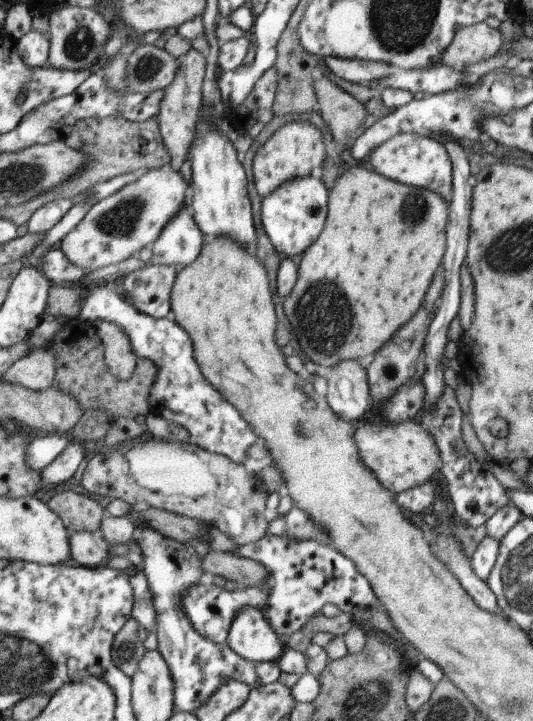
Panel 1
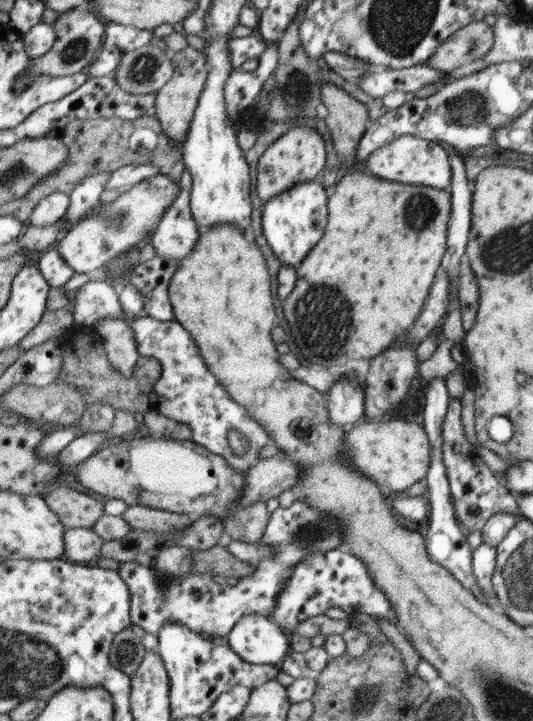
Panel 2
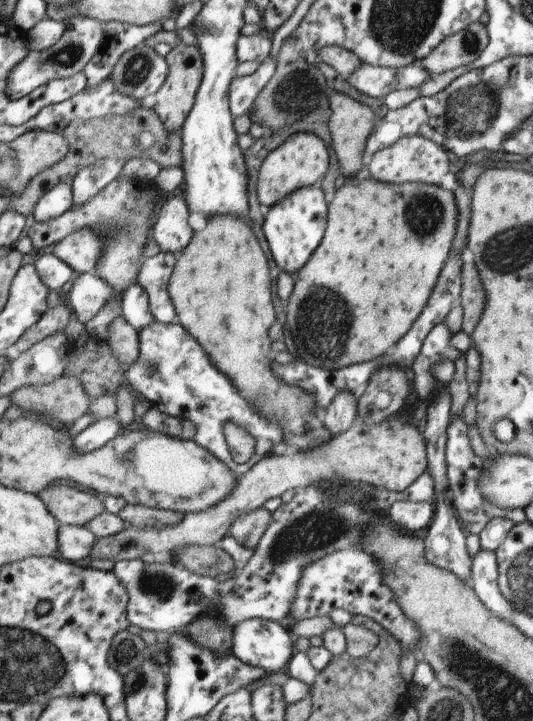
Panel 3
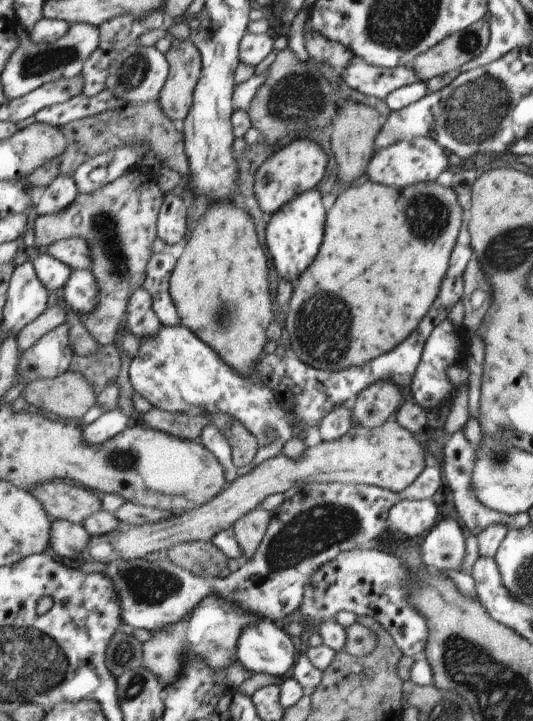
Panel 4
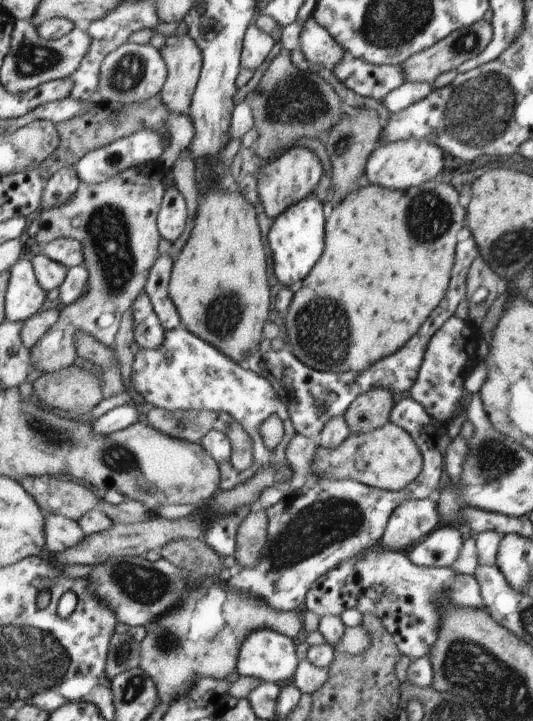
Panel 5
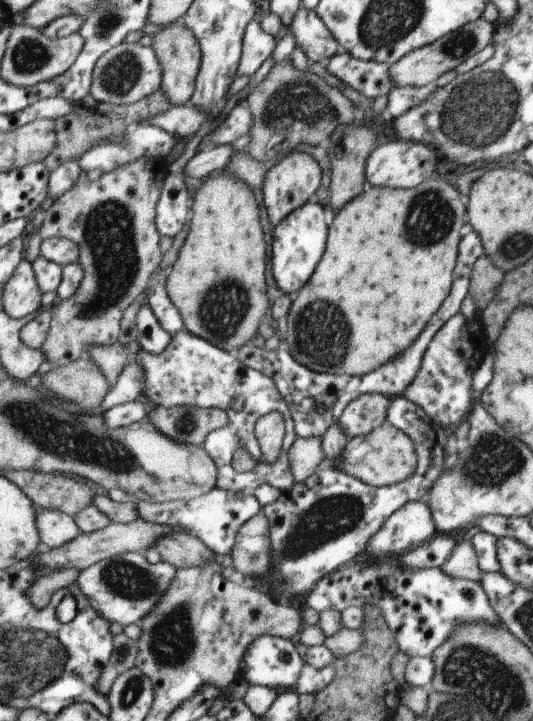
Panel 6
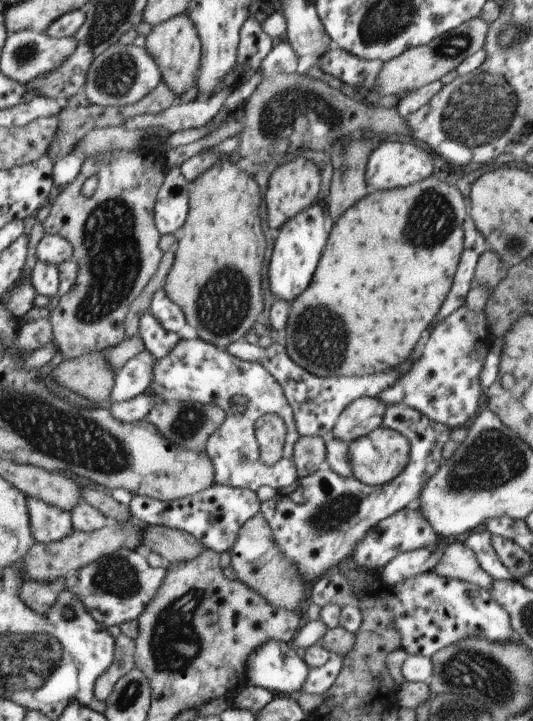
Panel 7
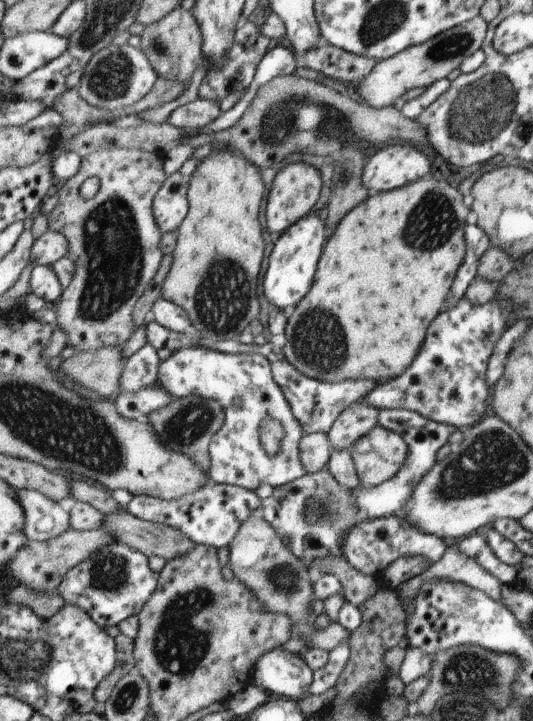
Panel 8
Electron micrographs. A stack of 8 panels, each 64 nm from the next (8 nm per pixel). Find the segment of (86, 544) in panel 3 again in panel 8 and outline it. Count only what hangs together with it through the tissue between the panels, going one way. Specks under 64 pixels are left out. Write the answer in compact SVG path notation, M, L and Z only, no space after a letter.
M20 489L18 494L23 509L26 509L30 541L54 540L71 530L71 512L59 501L35 489Z

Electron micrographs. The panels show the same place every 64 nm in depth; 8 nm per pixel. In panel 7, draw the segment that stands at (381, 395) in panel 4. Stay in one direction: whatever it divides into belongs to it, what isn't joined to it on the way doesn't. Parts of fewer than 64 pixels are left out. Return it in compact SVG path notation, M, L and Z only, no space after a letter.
M376 397L354 400L336 420L330 433L335 440L350 446L361 437L371 434L383 423L387 406Z

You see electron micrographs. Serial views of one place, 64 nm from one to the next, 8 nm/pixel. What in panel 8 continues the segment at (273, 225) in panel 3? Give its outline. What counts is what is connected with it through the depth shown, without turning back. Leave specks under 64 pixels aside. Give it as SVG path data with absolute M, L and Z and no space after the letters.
M312 212L312 216L304 216L304 219L292 224L287 232L274 240L274 250L268 258L268 268L266 268L264 286L262 286L264 288L262 292L272 306L289 314L306 296L306 292L310 290L314 281L314 272L322 254L324 240L326 240L326 228L322 220L316 216L316 212Z

